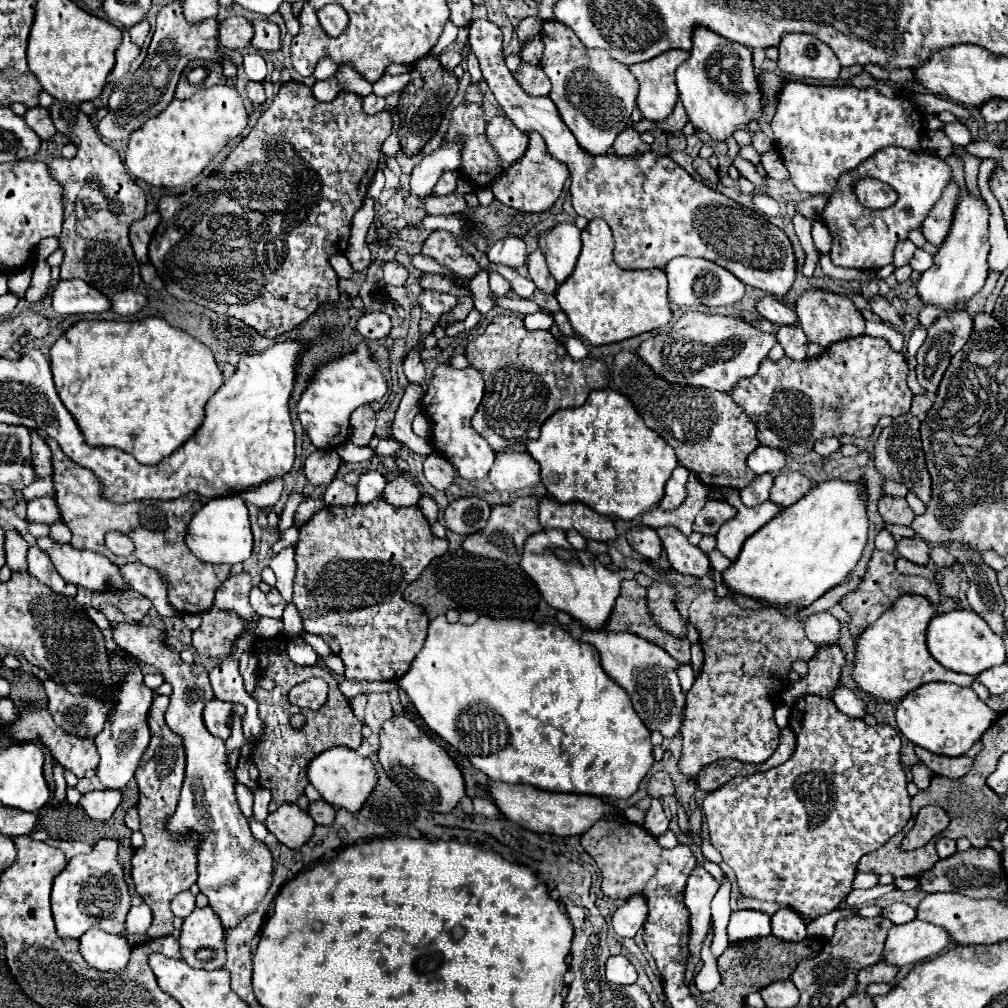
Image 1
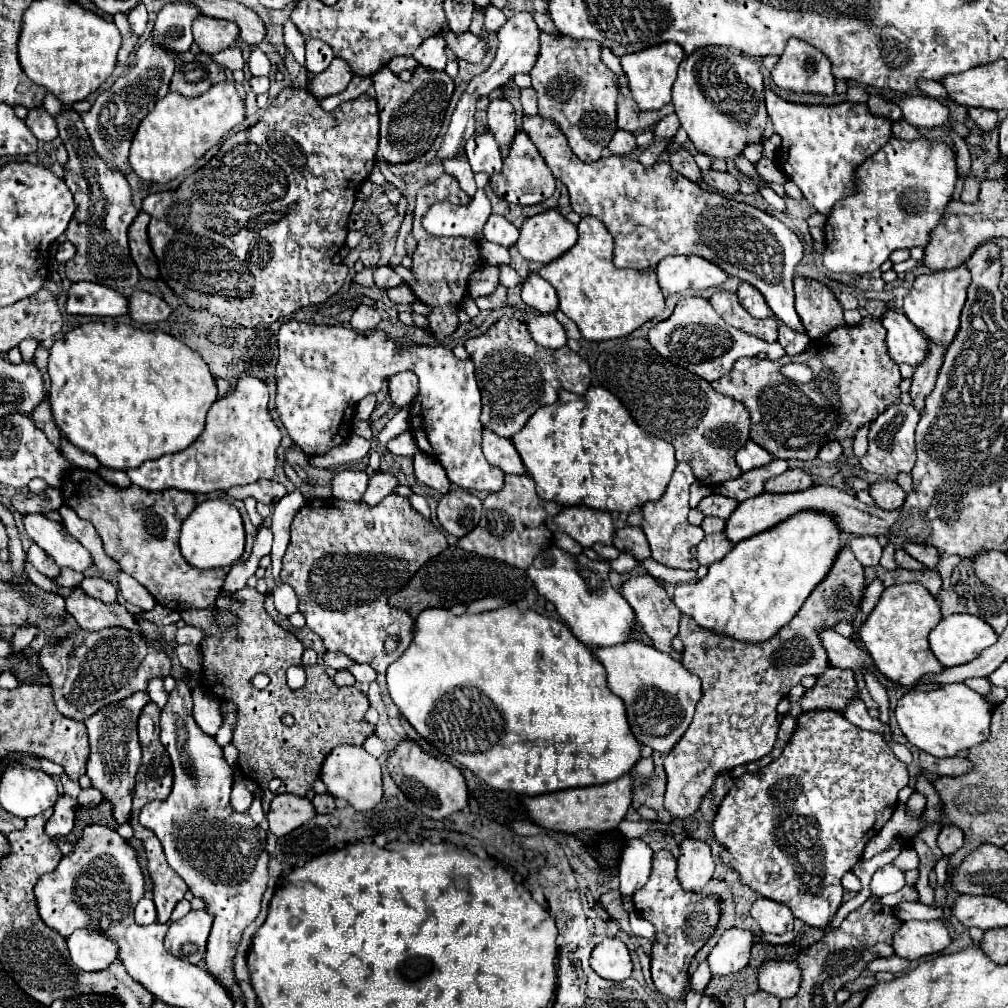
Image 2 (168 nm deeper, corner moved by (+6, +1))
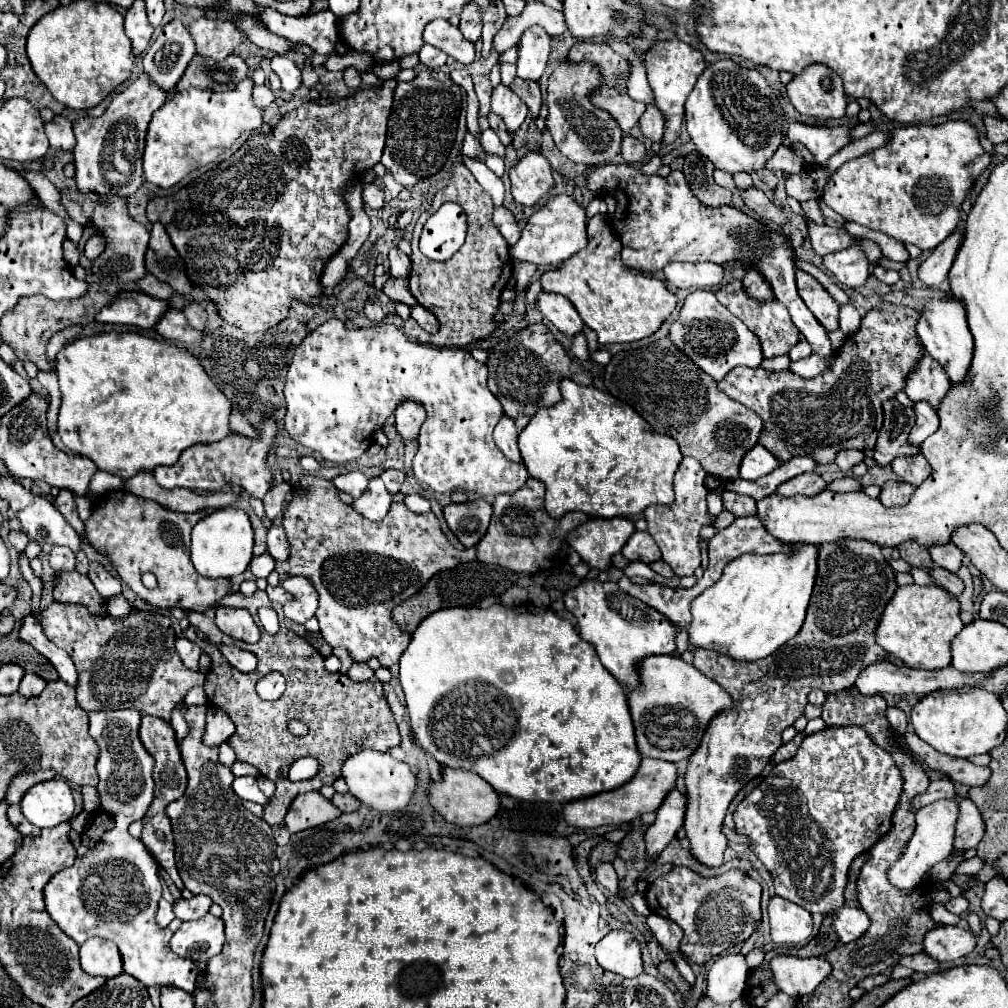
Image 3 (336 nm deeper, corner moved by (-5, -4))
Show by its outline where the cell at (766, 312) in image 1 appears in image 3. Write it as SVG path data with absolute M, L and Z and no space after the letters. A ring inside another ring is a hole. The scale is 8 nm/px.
M755 267L747 269L747 273L743 277L743 289L745 289L745 293L751 293L753 299L757 299L757 301L771 301L775 297L771 285L765 281L765 277Z

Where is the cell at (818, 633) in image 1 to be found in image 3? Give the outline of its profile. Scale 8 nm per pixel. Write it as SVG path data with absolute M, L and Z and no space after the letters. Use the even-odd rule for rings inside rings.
M877 663L877 665L869 665L867 669L863 669L859 673L859 679L855 683L855 687L863 693L863 695L883 695L883 693L891 693L891 695L907 695L907 693L917 693L917 695L927 695L933 693L937 689L961 689L961 687L971 687L975 685L979 679L985 679L987 675L965 675L957 669L953 669L951 665L945 669L937 669L937 671L921 671L921 669L909 669L909 667L897 667L893 663Z

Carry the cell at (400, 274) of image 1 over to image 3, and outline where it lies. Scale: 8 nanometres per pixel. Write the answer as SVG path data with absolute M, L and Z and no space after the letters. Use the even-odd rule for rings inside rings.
M389 279L385 285L383 285L383 293L391 299L391 301L397 301L397 303L405 303L409 307L415 307L417 305L417 299L411 295L409 291L409 281L407 279Z

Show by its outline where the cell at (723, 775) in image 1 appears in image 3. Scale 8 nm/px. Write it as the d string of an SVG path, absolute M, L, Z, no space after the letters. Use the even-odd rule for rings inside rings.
M797 733L789 743L785 743L785 745L781 745L779 747L779 751L773 755L773 763L781 763L781 761L785 761L785 759L791 759L793 755L795 755L795 751L799 749L799 745L801 745L801 741L803 741L803 737L805 737L805 733Z

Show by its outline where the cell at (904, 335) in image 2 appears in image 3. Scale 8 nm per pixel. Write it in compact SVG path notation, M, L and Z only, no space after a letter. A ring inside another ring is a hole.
M925 353L917 371L909 375L905 393L913 403L927 401L933 409L937 409L949 389L949 377L945 377L941 365L937 365L937 361L931 361L929 353Z

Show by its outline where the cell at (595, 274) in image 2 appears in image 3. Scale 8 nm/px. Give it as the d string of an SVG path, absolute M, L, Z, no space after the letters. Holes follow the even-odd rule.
M597 213L587 223L589 243L557 269L541 275L543 291L565 295L587 327L597 333L599 343L631 343L653 335L673 313L677 297L657 277L627 267L621 261L621 239L613 233L605 213Z

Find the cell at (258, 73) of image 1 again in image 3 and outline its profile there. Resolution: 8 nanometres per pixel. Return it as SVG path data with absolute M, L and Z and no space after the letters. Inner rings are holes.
M277 55L271 59L271 69L281 77L283 89L287 93L293 93L301 87L301 69L291 59Z

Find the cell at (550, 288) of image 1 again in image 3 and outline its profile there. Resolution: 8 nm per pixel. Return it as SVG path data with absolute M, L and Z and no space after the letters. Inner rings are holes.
M541 293L539 301L537 301L537 309L567 337L581 333L585 327L577 309L573 307L573 303L565 295Z

